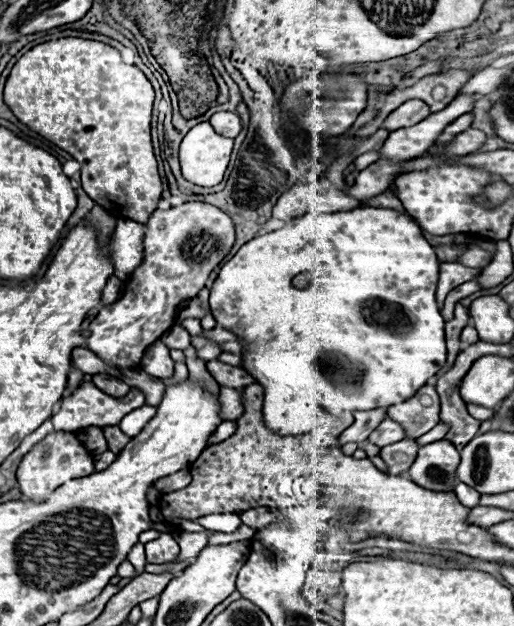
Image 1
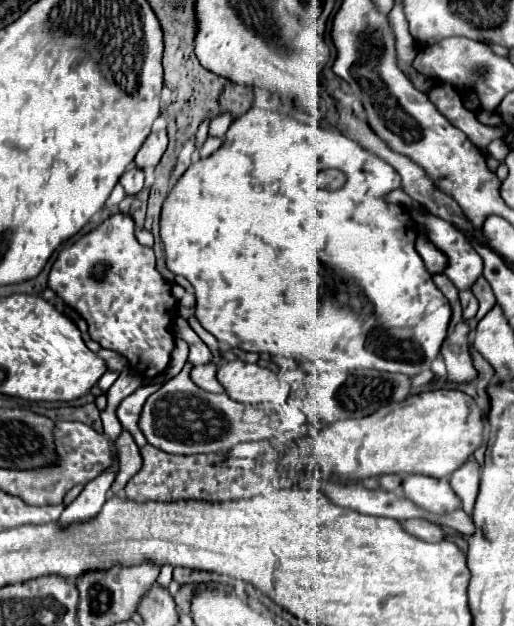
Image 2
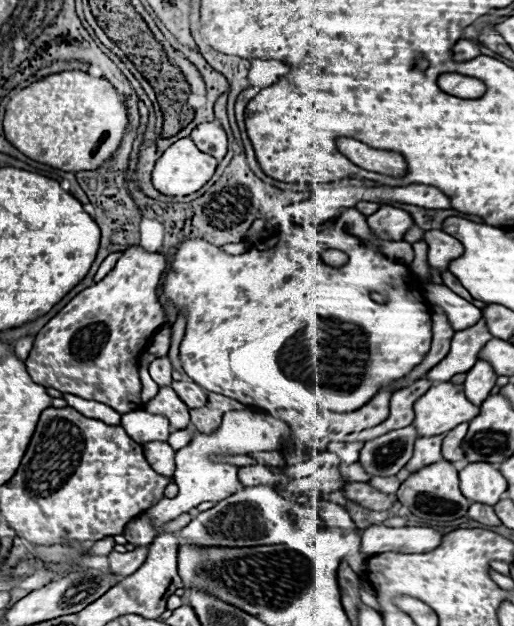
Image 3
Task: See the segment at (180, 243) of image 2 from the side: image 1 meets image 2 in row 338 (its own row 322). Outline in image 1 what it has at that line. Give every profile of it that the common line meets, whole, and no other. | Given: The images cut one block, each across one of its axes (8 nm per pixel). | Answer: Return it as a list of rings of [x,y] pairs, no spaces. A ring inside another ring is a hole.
[[[364,206],[364,208],[343,211],[348,212],[310,212],[302,218],[294,218],[292,222],[288,222],[280,230],[268,232],[264,236],[254,238],[252,242],[246,242],[238,250],[238,254],[230,262],[224,264],[224,268],[220,270],[220,274],[214,280],[214,286],[210,290],[210,312],[216,318],[216,322],[222,324],[226,330],[242,336],[250,344],[250,348],[242,350],[242,354],[244,354],[242,366],[252,376],[256,376],[256,382],[260,382],[264,386],[264,424],[280,436],[292,436],[294,434],[294,432],[288,432],[288,428],[290,428],[288,422],[294,420],[296,410],[302,408],[302,404],[298,404],[298,402],[306,402],[306,398],[312,398],[312,394],[314,394],[314,398],[322,398],[318,402],[330,412],[338,412],[338,410],[354,412],[354,410],[388,408],[388,406],[392,406],[396,402],[404,402],[412,394],[416,394],[416,390],[420,390],[426,384],[426,380],[430,376],[434,376],[446,362],[444,318],[440,316],[440,310],[436,306],[438,260],[436,260],[434,250],[426,242],[420,226],[414,222],[414,218],[410,218],[406,214],[398,214],[392,208]],[[300,272],[314,274],[314,282],[310,284],[310,288],[298,290],[290,284],[290,280]],[[372,304],[400,304],[400,306],[372,306]],[[258,334],[268,334],[268,336],[258,336]],[[298,380],[300,380],[300,386],[294,384]],[[294,386],[296,386],[296,392],[300,392],[300,394],[294,394]],[[328,396],[330,396],[332,406],[326,406]]]

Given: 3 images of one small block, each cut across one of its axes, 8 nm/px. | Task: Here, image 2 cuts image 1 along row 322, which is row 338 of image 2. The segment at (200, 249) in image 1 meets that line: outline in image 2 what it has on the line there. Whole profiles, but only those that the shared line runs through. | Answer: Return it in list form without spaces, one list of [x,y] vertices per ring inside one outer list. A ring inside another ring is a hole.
[[[112,214],[100,226],[66,246],[48,274],[48,288],[54,290],[70,308],[74,308],[88,324],[88,334],[102,348],[114,350],[124,356],[132,370],[146,378],[160,376],[174,348],[174,334],[170,330],[176,300],[170,294],[170,284],[160,276],[154,266],[154,250],[142,246],[134,236],[134,220],[130,214]]]

